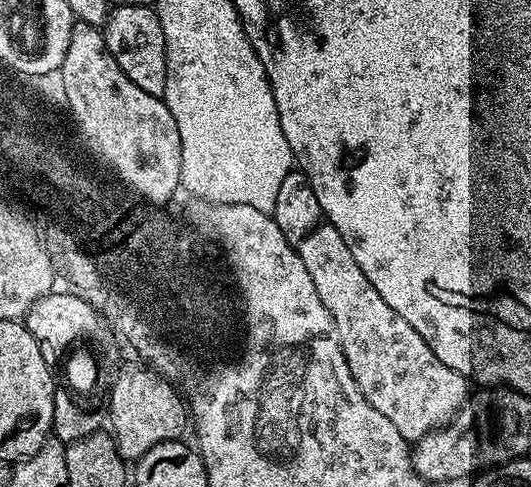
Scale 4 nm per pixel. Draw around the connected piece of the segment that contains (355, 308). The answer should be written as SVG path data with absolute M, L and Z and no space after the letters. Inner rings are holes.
M325 222L319 223L312 234L305 236L296 247L300 262L304 262L312 282L316 282L316 294L320 294L320 302L324 302L328 314L332 316L348 370L352 370L352 378L356 378L360 394L364 394L364 398L368 398L368 402L372 402L372 406L376 406L376 410L380 410L380 414L384 414L384 418L388 418L388 422L400 430L407 442L423 440L428 433L435 432L450 421L467 398L467 377L444 366L428 342L424 342L424 338L420 338L420 334L416 334L416 330L412 330L412 326L408 326L408 322L404 322L404 318L400 318L400 314L396 314L392 306L380 298L380 294L376 294L372 282L364 278L364 270L356 266L352 250L348 250L344 238L340 238L340 230Z

